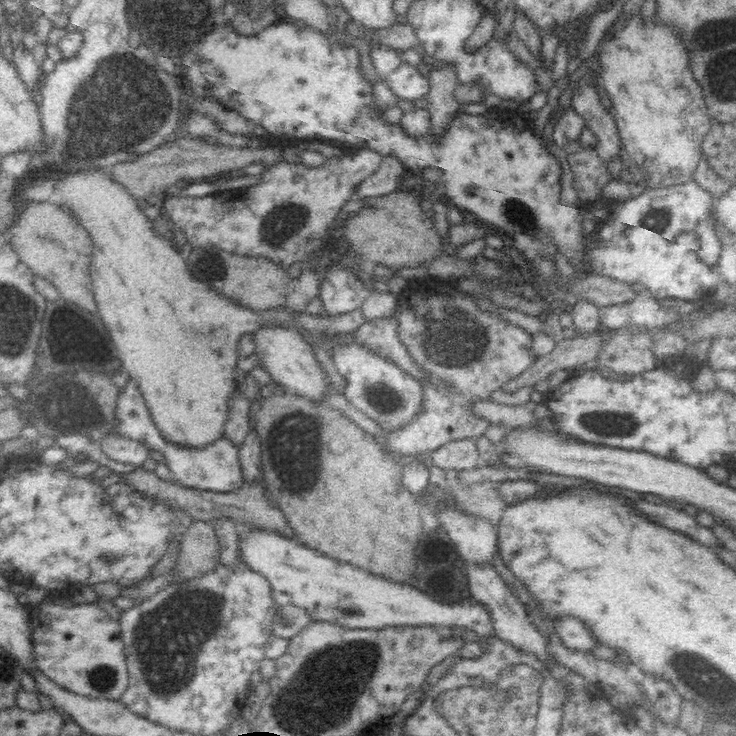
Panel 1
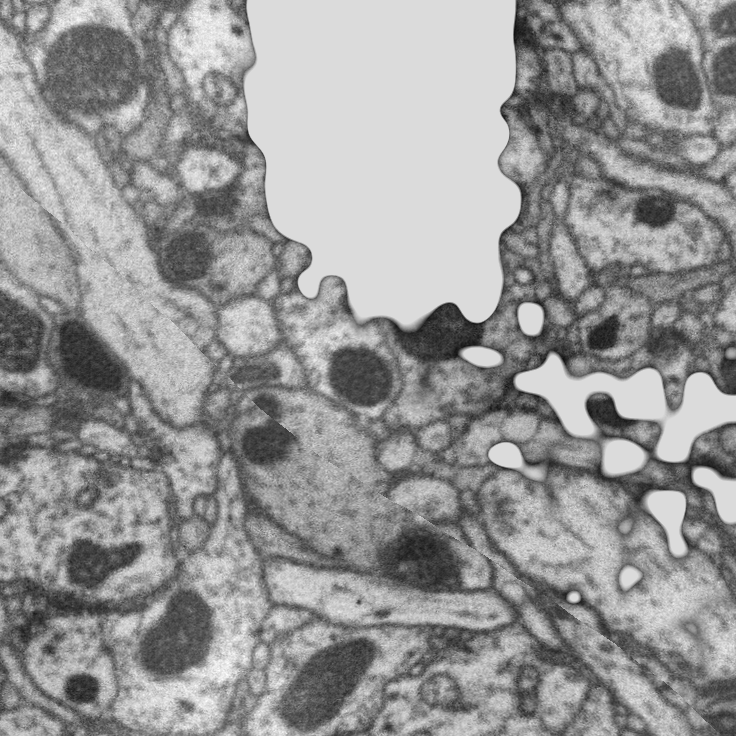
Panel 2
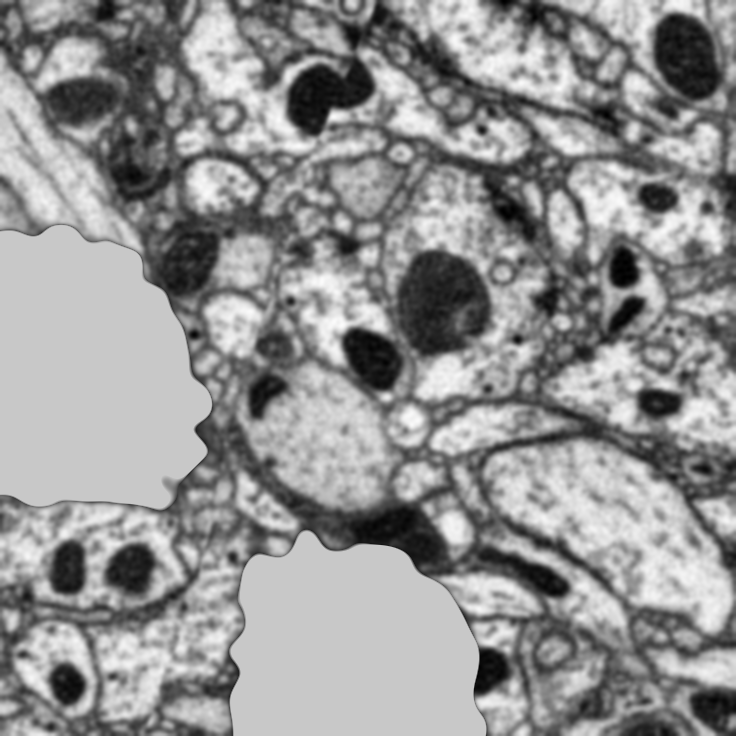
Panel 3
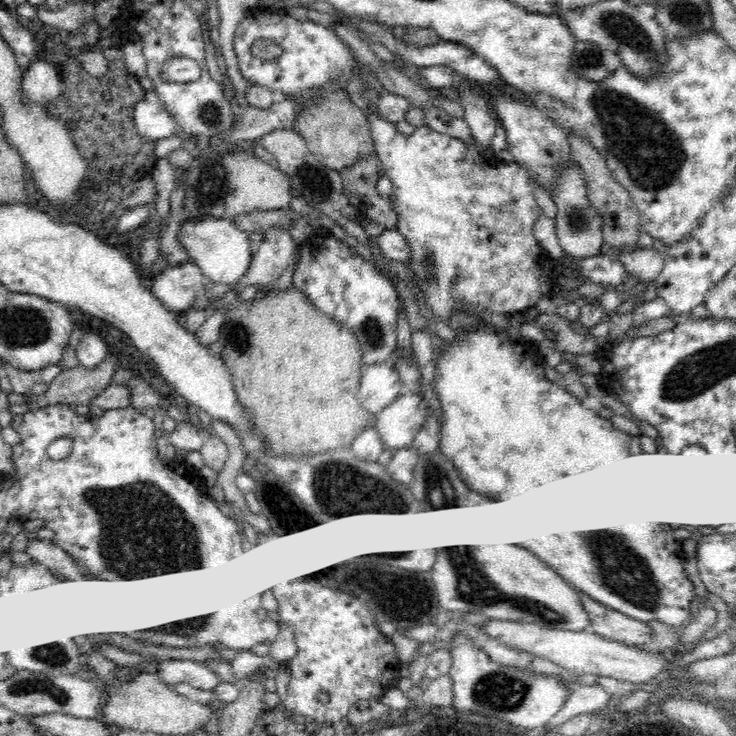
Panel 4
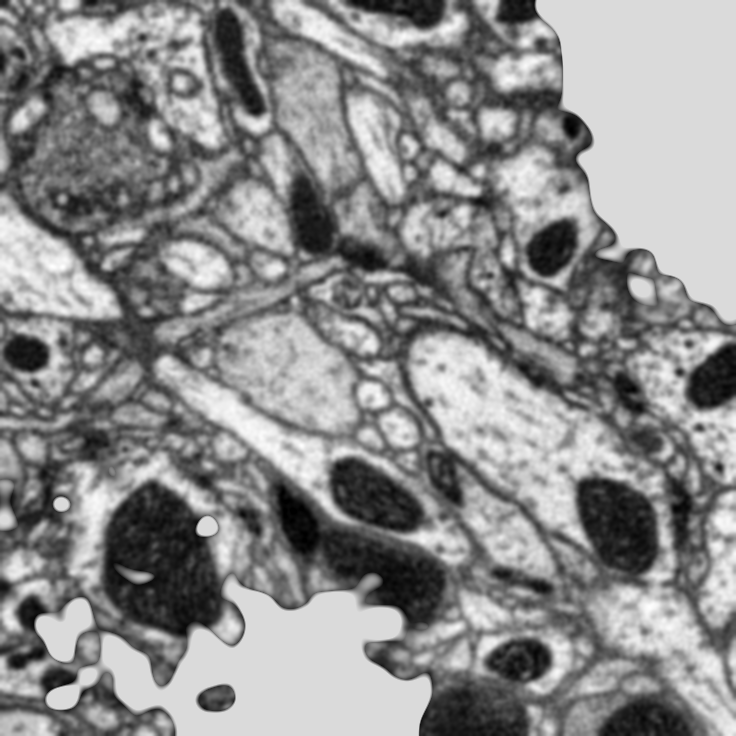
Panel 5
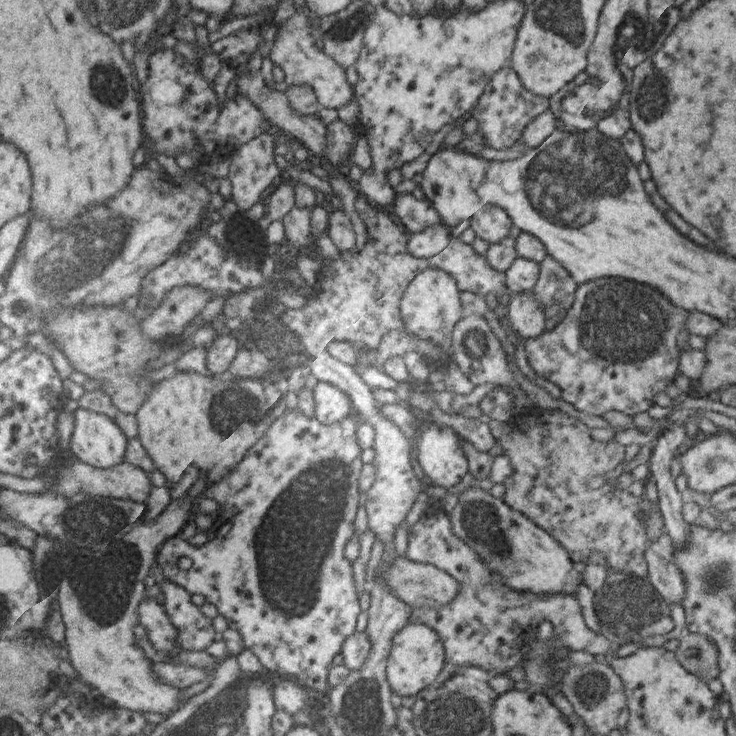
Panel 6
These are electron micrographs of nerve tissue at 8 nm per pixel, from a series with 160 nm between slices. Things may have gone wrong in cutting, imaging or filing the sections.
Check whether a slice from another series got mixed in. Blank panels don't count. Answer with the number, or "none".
6

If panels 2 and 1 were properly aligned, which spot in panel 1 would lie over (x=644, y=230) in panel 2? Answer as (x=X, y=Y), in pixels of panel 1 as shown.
(x=658, y=244)

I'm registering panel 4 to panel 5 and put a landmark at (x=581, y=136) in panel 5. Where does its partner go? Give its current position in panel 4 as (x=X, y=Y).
(x=578, y=101)

